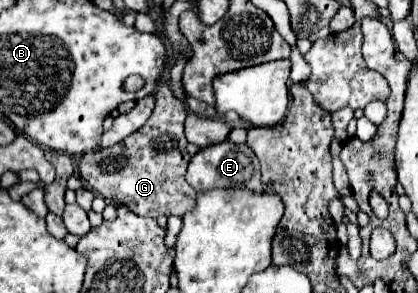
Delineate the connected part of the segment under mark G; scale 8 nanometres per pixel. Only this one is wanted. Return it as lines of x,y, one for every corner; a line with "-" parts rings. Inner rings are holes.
167,82
159,84
153,92
155,108
143,128
127,136
123,142
111,148
97,148
83,154
79,160
79,174
83,182
101,194
109,204
127,206
139,216
183,216
195,206
197,192
187,184
185,172
191,156
187,154
183,122
187,116
185,104
181,104

